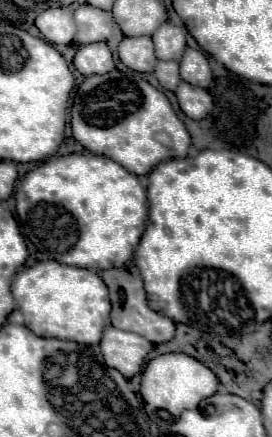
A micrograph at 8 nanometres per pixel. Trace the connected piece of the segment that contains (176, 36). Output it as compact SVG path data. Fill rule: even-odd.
M161 24L153 34L155 54L159 60L175 60L179 62L185 50L185 34L175 24Z

